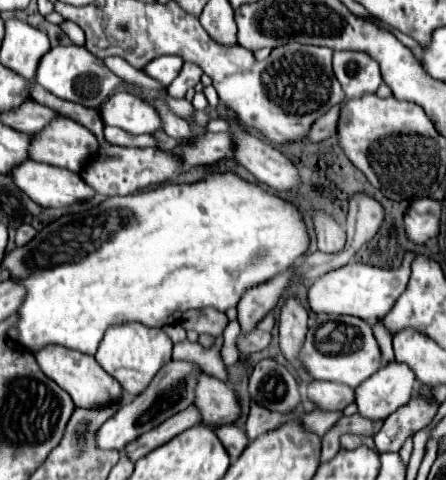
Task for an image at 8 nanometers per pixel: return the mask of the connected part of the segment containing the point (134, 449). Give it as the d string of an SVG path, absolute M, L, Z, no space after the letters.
M192 404L188 406L186 410L174 414L172 418L168 418L166 422L162 422L160 426L156 426L154 430L142 434L138 440L134 440L132 444L128 444L124 448L124 454L130 456L132 462L136 462L138 458L146 456L148 452L152 452L154 448L166 444L168 440L172 440L174 436L178 436L180 432L192 428L192 426L198 426L202 422L202 416L198 414L198 408Z

